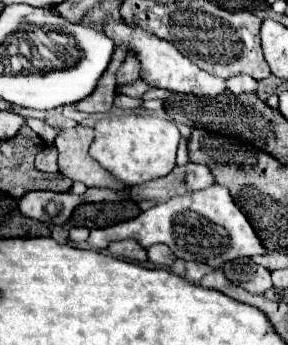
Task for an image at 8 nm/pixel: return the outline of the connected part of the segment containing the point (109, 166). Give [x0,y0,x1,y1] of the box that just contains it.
[89,115,181,185]

